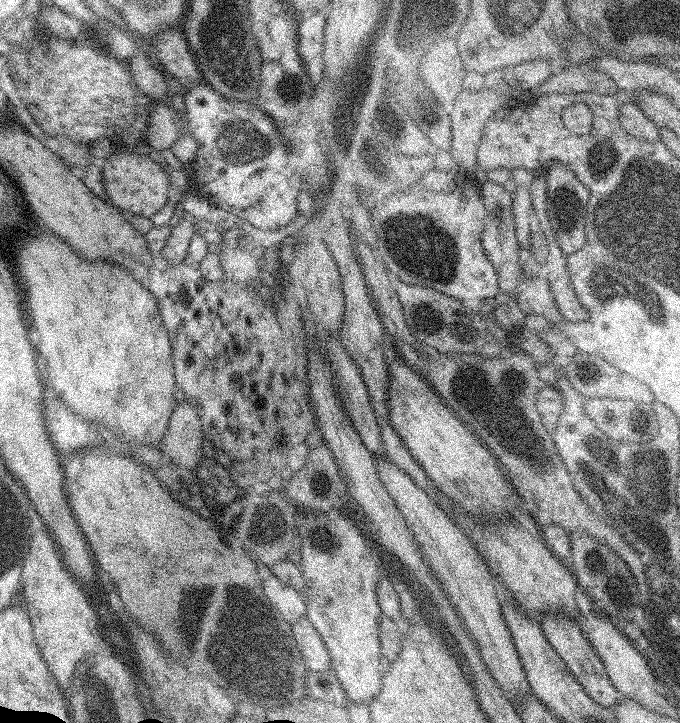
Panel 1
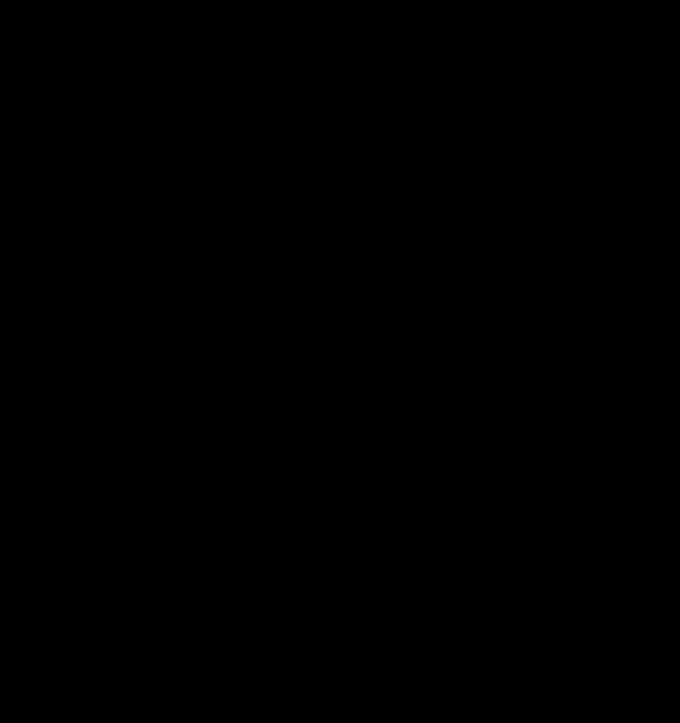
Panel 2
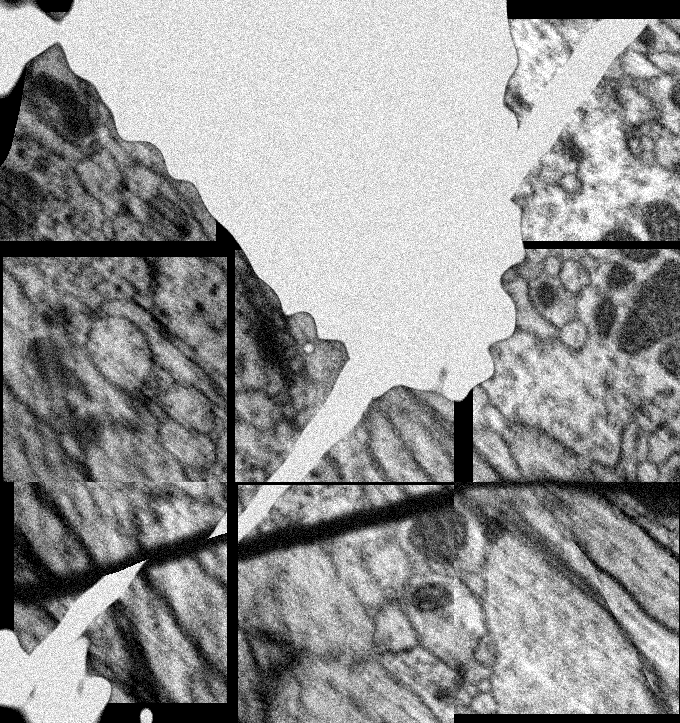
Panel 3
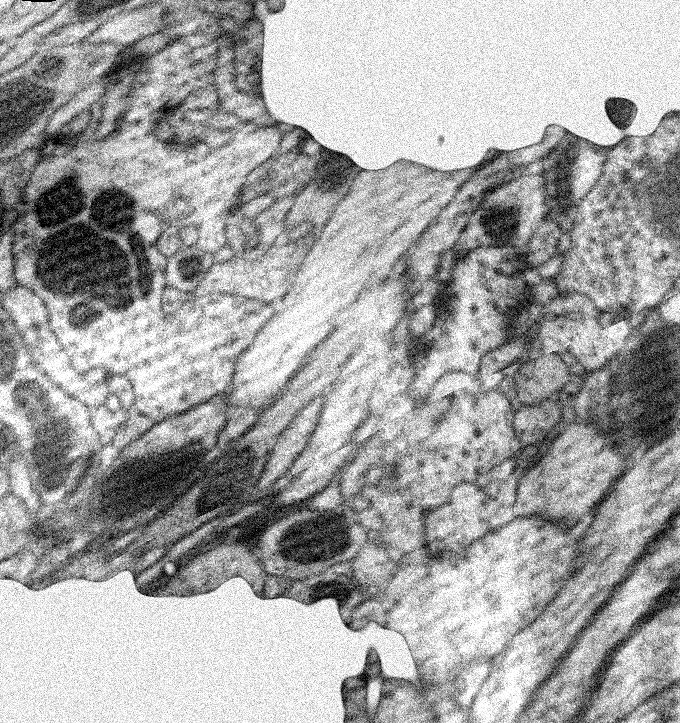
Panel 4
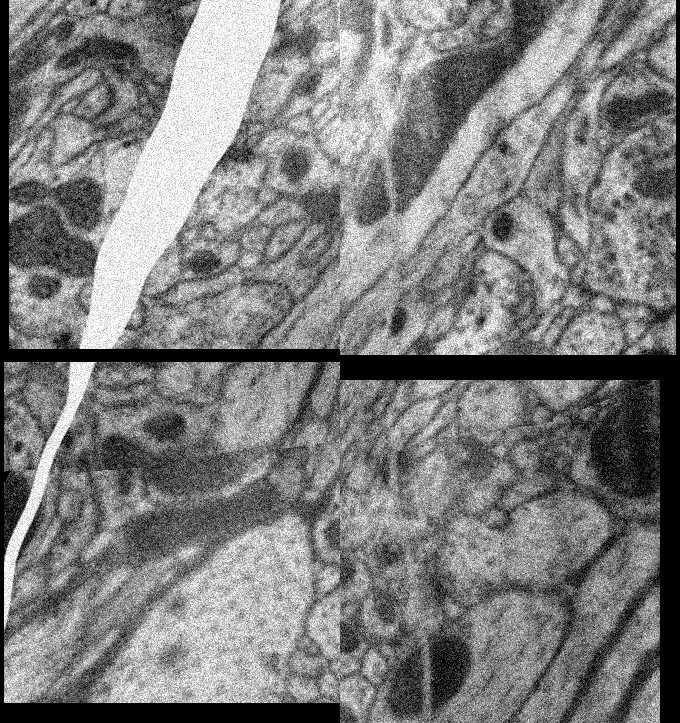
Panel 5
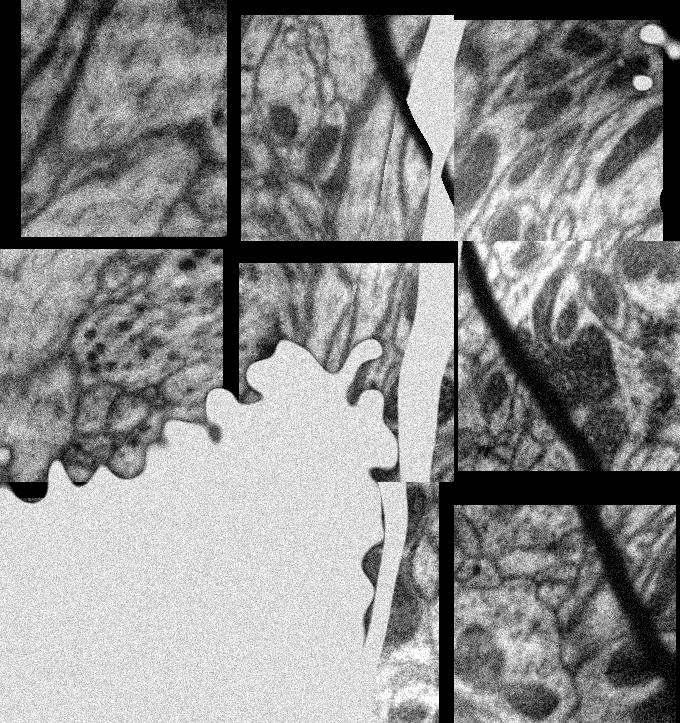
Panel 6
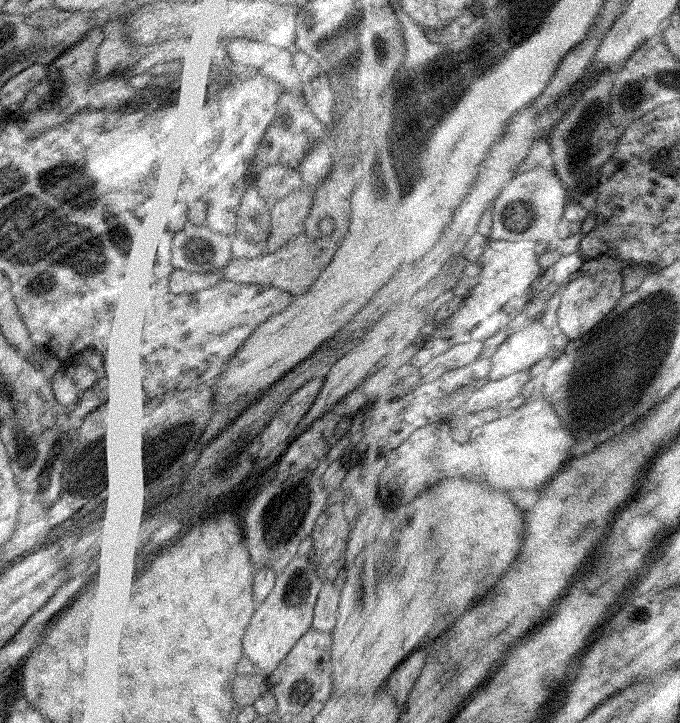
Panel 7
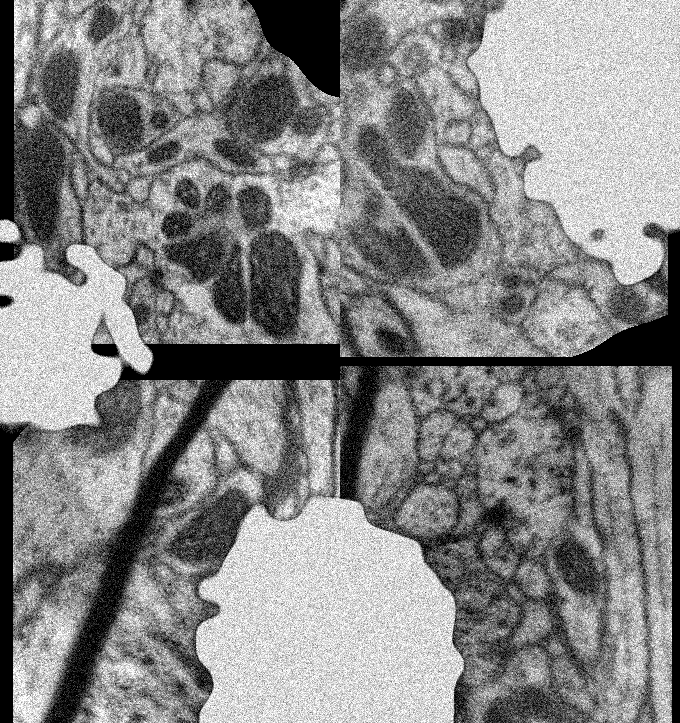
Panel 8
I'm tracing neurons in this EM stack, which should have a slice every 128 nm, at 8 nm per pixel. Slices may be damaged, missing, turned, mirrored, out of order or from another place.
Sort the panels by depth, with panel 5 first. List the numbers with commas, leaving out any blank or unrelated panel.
5, 7, 4, 3, 8, 6, 1

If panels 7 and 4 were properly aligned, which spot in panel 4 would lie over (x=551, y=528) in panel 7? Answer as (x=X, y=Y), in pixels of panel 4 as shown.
(x=584, y=563)

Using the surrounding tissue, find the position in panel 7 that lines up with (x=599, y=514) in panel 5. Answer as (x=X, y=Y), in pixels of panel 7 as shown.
(x=543, y=449)

